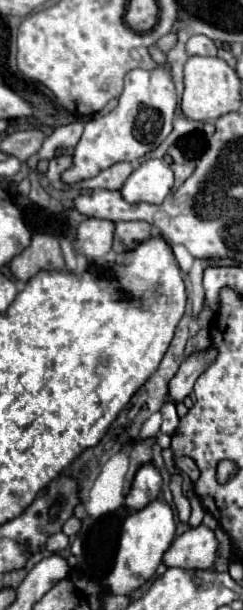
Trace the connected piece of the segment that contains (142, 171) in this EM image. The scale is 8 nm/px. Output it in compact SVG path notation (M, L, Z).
M151 158L139 164L121 188L127 202L161 204L173 186L173 170L165 160Z

